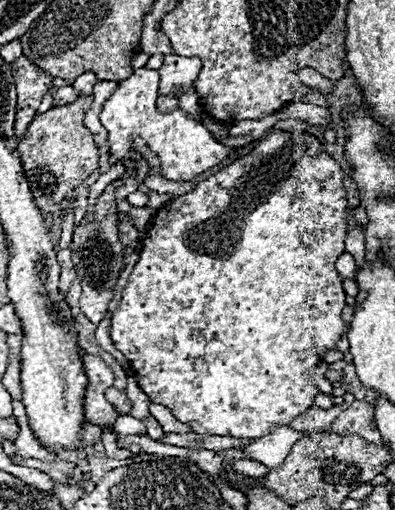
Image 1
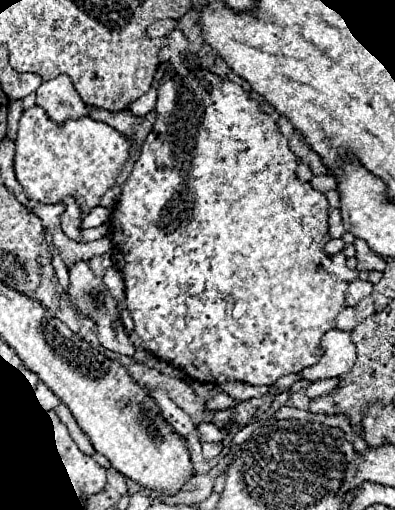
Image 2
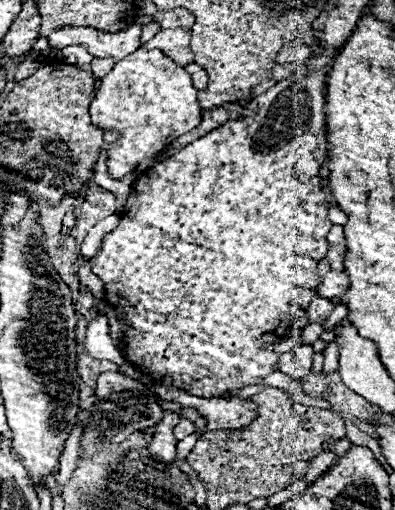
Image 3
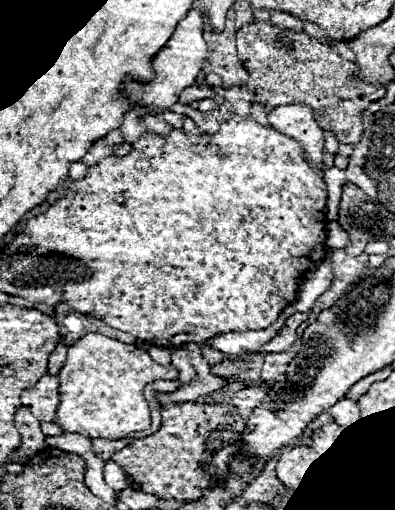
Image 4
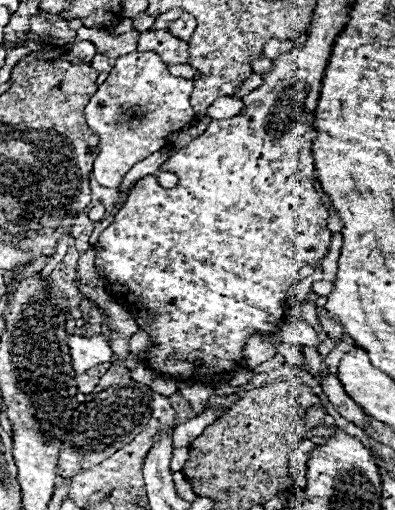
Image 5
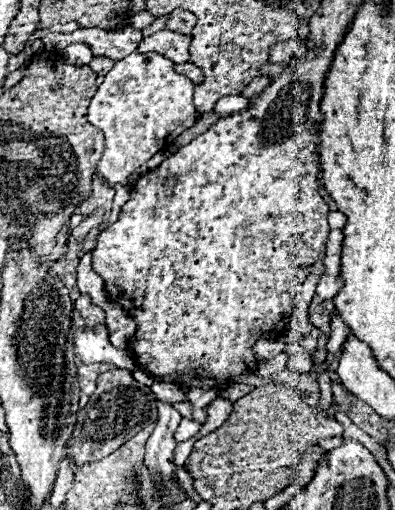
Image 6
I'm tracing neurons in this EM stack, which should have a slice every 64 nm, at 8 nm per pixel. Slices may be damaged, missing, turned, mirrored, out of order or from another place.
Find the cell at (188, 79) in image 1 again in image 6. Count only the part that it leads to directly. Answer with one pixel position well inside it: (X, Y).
(176, 47)

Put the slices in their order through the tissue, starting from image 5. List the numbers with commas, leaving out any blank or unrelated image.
5, 6, 3, 4, 2, 1

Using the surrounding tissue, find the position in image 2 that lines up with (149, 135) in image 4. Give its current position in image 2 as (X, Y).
(318, 208)

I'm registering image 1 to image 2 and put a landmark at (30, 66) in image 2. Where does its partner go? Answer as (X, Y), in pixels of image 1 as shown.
(174, 33)

